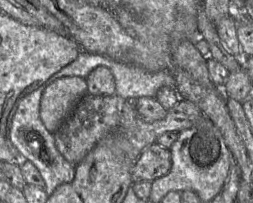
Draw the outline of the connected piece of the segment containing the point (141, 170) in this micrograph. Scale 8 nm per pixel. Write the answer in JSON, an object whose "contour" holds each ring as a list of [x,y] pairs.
{"contour":[[[158,144],[147,146],[137,157],[131,170],[132,183],[152,182],[166,175],[171,168],[171,154]]]}

